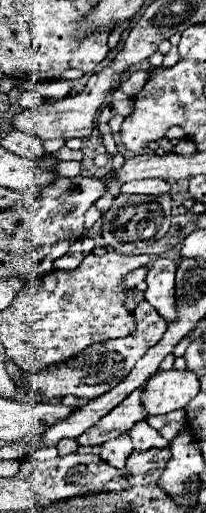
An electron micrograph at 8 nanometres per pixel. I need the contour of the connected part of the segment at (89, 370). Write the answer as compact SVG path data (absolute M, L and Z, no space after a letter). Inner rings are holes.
M142 301L136 307L134 317L136 317L134 335L124 337L124 339L108 339L102 343L94 343L60 365L46 367L36 373L24 373L26 389L48 401L62 399L66 395L74 395L80 399L94 399L94 397L108 393L112 387L116 387L120 381L124 381L124 377L132 371L134 363L162 339L166 327L168 327L168 323L164 319L160 319L156 309L148 301Z

